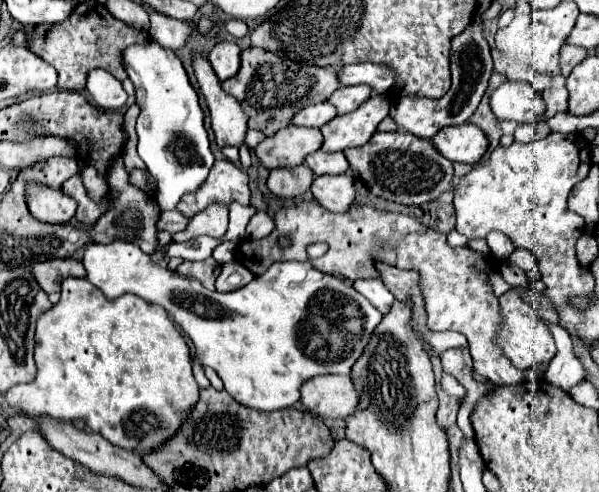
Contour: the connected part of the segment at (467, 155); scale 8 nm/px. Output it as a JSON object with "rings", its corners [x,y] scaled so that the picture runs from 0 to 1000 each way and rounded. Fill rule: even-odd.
{"rings":[[[790,252],[743,256],[723,280],[726,301],[753,329],[796,333],[813,309],[813,276]]]}

